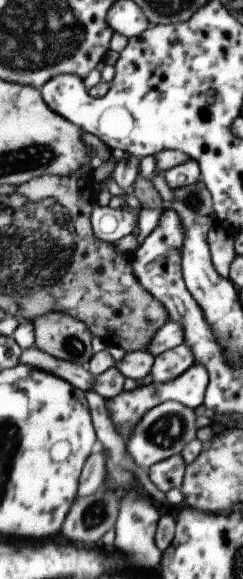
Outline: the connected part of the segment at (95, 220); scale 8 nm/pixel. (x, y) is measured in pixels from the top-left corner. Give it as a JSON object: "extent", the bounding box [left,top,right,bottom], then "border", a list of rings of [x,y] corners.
{"extent":[90,205,137,244],"border":[[[95,205],[90,215],[90,225],[95,242],[113,244],[131,234],[137,225],[137,215],[132,209],[121,207],[111,209],[111,205],[100,207]]]}

